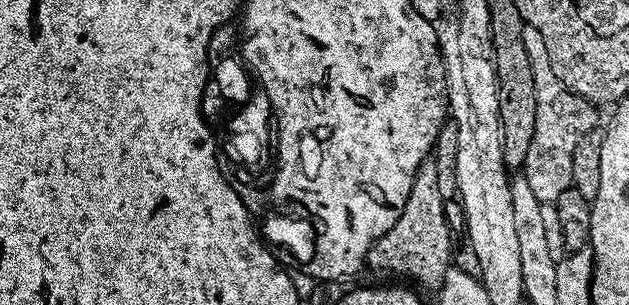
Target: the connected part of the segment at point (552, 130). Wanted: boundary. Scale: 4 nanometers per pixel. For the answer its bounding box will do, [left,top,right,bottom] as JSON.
[523,27,598,204]

